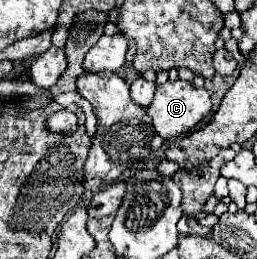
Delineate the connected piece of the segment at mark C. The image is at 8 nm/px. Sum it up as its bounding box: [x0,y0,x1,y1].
[146,80,211,138]

